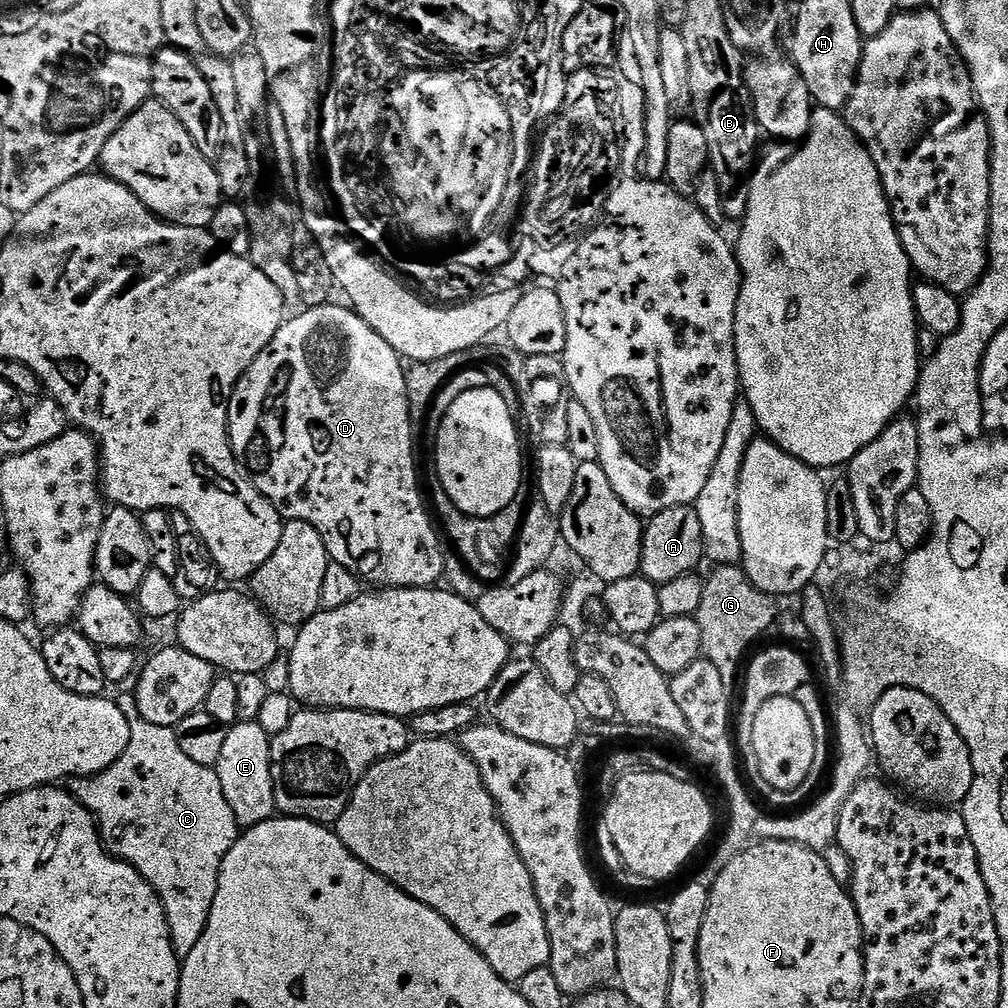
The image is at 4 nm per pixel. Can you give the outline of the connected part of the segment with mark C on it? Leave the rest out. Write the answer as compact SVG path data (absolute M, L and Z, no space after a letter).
M136 718L132 720L130 742L118 762L93 776L75 777L71 784L73 798L96 819L100 839L109 853L138 870L138 874L142 874L142 878L146 878L148 885L160 895L168 915L176 955L181 958L188 956L206 930L224 856L230 854L242 835L234 810L230 810L230 802L226 802L226 794L222 794L222 782L218 782L216 769L198 766L198 762L185 754L182 746L178 746L175 728L154 726L154 722Z

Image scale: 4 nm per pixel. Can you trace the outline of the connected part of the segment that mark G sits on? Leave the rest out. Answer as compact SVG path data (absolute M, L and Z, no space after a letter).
M720 566L715 571L712 577L709 575L704 581L702 606L698 606L695 617L698 630L702 630L703 659L718 666L722 682L728 693L732 694L738 688L738 677L741 675L742 661L745 659L744 651L759 636L763 637L767 633L768 627L774 622L778 608L777 605L772 605L775 604L773 597L752 585L743 567Z

